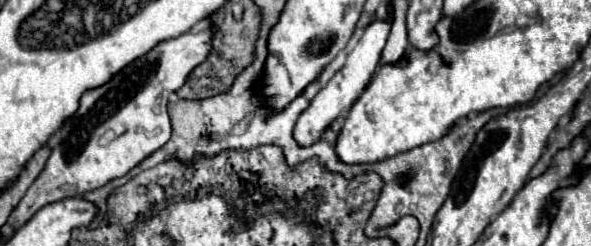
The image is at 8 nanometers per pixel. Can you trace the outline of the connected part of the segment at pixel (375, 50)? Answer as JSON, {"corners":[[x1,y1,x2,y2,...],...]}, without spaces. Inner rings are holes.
{"corners":[[376,19,374,23,370,23,364,29,360,41,352,49,352,53,348,55,344,67,316,93,316,97,310,103,310,107,300,115,300,119,298,119,296,127,294,127,294,137,296,137,298,145,306,147,306,145,312,145,314,141,318,141,320,133,328,125,332,125,332,121,336,121,340,117,340,113,360,97,360,93,366,89,366,85,368,85,368,81,370,81,378,61,380,61,380,53,382,53,384,45,386,45,388,31,390,31,390,21,386,21,386,19]]}

